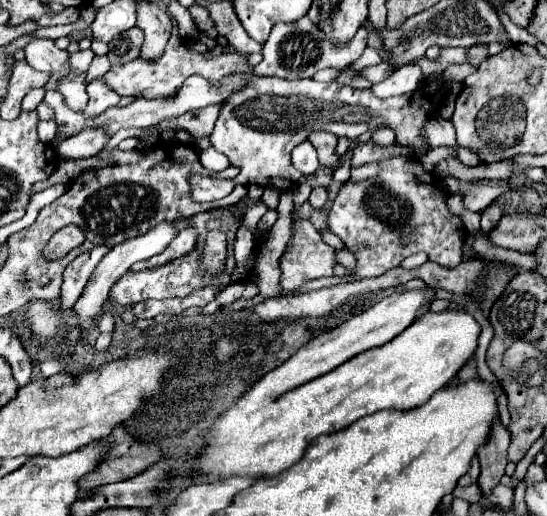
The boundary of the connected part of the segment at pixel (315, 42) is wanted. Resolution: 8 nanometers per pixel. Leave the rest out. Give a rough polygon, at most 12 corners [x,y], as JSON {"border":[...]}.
{"border":[[308,16],[276,24],[254,68],[262,76],[312,78],[360,58],[362,26],[334,48]]}

